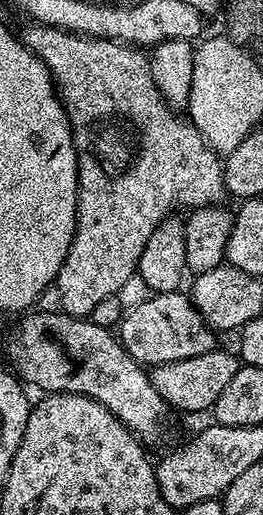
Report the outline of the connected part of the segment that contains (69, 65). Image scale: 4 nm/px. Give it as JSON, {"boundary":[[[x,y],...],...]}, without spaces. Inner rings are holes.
{"boundary":[[[29,24],[25,31],[20,31],[19,37],[25,47],[32,54],[39,55],[43,64],[49,69],[49,74],[53,77],[53,84],[57,87],[57,93],[61,95],[61,103],[65,106],[69,127],[73,130],[73,143],[77,149],[77,227],[75,236],[71,240],[71,248],[63,260],[63,268],[59,268],[57,273],[55,289],[59,292],[61,310],[64,313],[69,314],[72,318],[88,318],[100,302],[107,300],[107,296],[120,295],[121,289],[128,284],[129,277],[137,274],[139,256],[143,256],[143,248],[147,248],[147,239],[151,237],[151,232],[155,232],[155,228],[160,222],[176,211],[173,210],[176,206],[189,206],[188,208],[212,206],[220,203],[221,197],[226,197],[227,191],[223,180],[225,167],[222,159],[207,145],[188,117],[181,115],[180,118],[177,115],[180,113],[166,102],[159,92],[159,88],[155,88],[155,80],[151,80],[148,57],[138,47],[126,46],[124,42],[113,42],[109,38],[89,38],[86,34],[70,34],[68,30],[36,24]]]}

